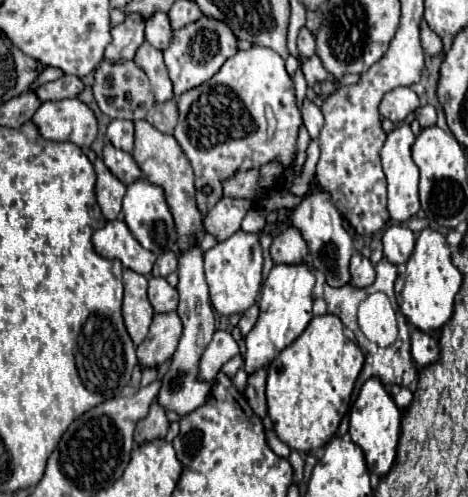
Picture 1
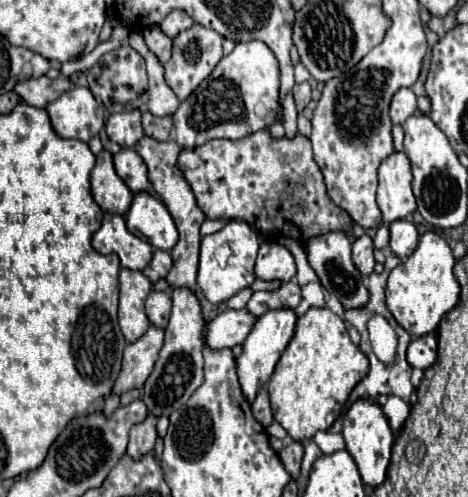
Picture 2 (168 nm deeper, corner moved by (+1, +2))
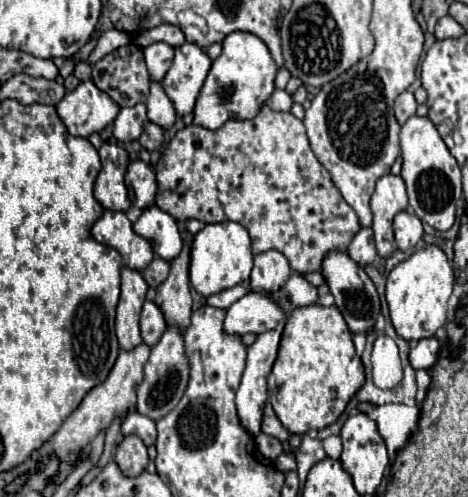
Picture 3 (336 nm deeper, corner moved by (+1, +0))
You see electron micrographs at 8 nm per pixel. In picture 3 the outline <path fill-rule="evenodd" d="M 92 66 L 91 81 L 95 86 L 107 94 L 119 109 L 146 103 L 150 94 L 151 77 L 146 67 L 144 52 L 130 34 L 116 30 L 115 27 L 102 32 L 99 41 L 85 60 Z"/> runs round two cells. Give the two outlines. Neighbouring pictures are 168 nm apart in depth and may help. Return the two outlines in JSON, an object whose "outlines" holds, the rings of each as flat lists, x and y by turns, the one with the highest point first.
{"outlines":[[[115,27,111,28,110,30,101,33,95,49,92,50,90,56,88,56,85,61,93,66,96,62,99,62,101,58,107,56,107,54,115,52,117,48,126,46,126,44,131,43,131,41,130,34,127,34,127,32,116,30]],[[135,41,117,48,115,52,107,54,92,66,91,81,95,86,107,94,119,109,146,103,150,94,151,77,146,67,144,52]]]}

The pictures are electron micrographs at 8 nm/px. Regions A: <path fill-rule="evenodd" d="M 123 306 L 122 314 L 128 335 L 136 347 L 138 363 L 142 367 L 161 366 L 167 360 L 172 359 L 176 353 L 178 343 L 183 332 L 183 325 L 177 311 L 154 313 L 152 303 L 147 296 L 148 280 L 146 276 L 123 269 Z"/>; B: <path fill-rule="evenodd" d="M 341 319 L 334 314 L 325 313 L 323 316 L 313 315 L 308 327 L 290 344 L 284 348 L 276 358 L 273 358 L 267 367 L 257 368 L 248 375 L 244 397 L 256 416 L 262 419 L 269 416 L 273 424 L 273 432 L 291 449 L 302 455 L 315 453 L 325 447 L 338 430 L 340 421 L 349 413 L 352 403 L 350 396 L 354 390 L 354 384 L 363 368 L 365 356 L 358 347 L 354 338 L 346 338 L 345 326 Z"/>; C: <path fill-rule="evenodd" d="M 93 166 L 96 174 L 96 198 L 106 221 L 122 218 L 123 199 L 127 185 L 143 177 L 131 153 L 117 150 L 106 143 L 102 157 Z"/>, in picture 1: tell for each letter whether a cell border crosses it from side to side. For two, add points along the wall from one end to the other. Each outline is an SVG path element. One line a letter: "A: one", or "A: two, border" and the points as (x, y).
A: two, border (155, 313), (149, 324), (146, 336), (136, 347)
B: two, border (266, 368), (264, 395), (267, 414)
C: two, border (101, 157), (103, 163), (126, 185)

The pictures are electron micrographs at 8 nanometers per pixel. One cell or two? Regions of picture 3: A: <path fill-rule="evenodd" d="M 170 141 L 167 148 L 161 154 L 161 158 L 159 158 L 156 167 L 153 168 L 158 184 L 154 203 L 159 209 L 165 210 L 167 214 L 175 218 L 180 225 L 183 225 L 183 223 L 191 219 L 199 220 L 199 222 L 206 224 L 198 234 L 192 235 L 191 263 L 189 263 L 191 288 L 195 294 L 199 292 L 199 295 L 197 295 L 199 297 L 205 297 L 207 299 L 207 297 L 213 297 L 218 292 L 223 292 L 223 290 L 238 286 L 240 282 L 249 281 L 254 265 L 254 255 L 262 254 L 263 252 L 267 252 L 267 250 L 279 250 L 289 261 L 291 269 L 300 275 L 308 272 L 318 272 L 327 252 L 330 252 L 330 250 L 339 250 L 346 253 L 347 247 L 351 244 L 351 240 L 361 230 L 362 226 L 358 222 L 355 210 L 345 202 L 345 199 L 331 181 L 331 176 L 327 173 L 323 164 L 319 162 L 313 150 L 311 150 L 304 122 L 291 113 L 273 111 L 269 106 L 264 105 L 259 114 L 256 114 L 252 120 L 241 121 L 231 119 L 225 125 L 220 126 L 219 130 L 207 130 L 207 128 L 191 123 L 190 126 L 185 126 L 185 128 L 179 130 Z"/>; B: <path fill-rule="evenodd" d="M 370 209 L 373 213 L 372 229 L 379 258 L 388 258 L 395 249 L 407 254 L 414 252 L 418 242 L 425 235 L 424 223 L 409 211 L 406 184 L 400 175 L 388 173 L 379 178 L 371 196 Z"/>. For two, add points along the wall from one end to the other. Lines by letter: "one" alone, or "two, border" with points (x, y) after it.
A: two, border (206, 225), (225, 220), (236, 221), (248, 234), (250, 247), (254, 254)
B: two, border (408, 211), (401, 211), (392, 220), (391, 226), (396, 248)

